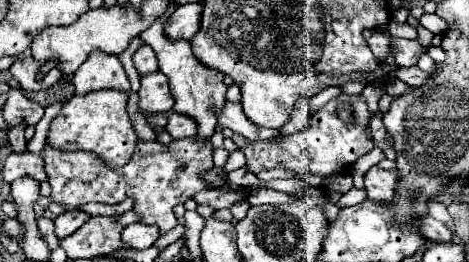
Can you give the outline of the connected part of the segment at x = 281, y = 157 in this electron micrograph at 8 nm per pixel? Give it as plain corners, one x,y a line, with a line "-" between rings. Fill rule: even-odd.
339,95
337,99
331,99
327,105
319,107
311,117
307,127
301,133
295,133
291,137
277,139
277,143
261,143
261,141
243,141
239,135
233,135
231,139
235,145
245,153
247,157
247,169
263,171
263,169
273,169
273,167
283,167
291,169
297,173
311,171
317,177
331,177
339,171
349,169
361,155
369,153
373,149
373,139
367,135
367,127
371,123
371,111
361,95
-
347,101
355,109
355,123
347,125
337,117
337,103

